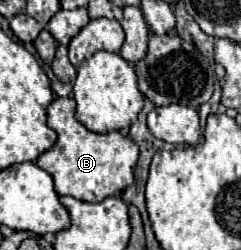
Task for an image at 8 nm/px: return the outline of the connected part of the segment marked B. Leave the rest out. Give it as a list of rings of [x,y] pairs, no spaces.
[[[57,97],[49,105],[49,109],[47,109],[47,125],[57,133],[57,143],[55,143],[53,149],[49,149],[47,153],[43,153],[37,159],[37,165],[53,177],[55,191],[59,195],[71,195],[71,197],[87,201],[87,203],[97,203],[97,201],[103,201],[103,199],[113,197],[117,193],[123,193],[129,185],[133,185],[135,167],[137,167],[137,161],[139,161],[139,147],[131,137],[125,137],[119,131],[111,131],[111,133],[105,133],[105,135],[89,131],[85,125],[81,125],[75,119],[75,105],[77,105],[75,99],[69,99],[69,97],[67,99]]]

